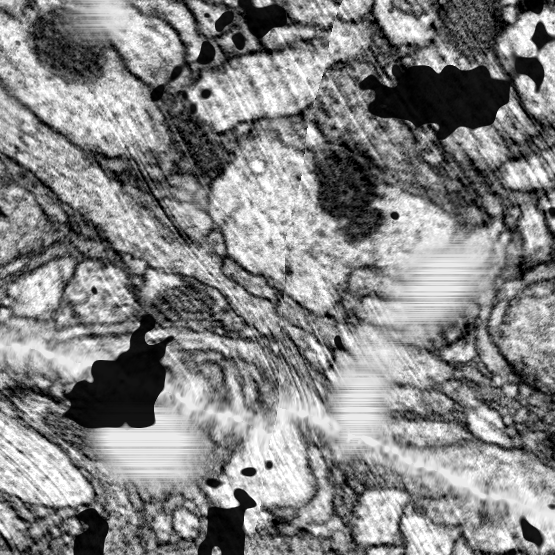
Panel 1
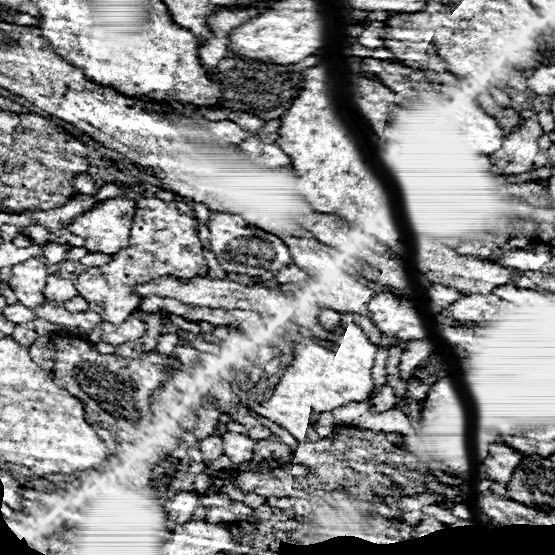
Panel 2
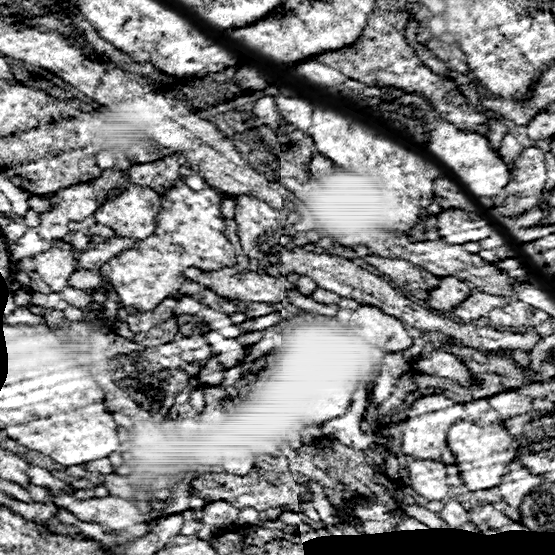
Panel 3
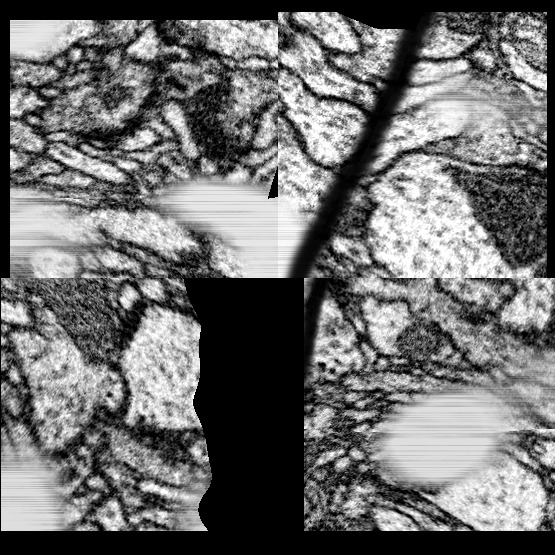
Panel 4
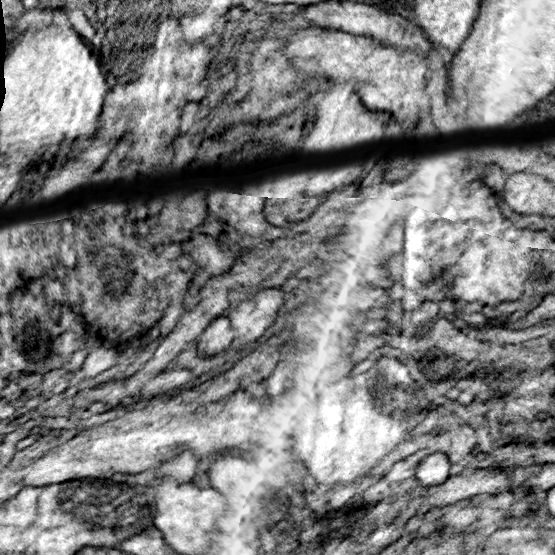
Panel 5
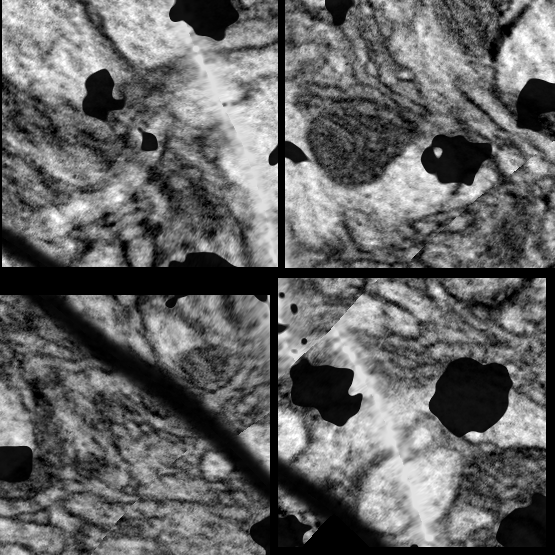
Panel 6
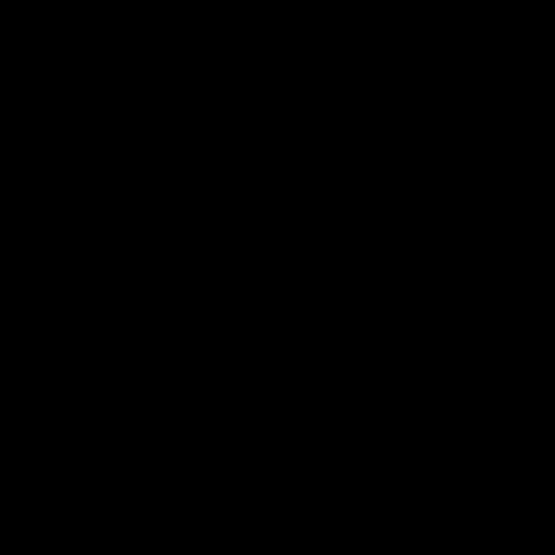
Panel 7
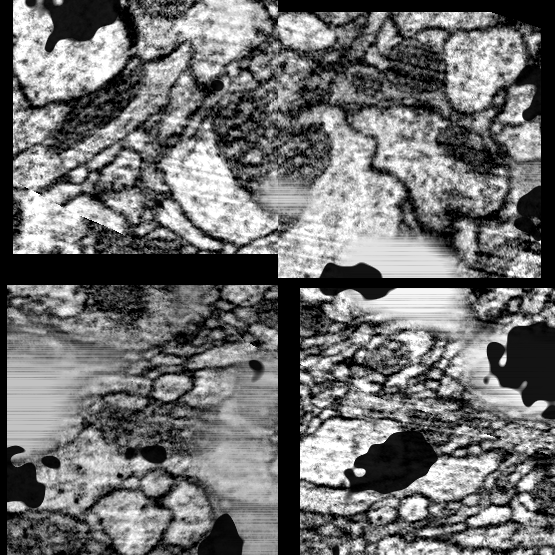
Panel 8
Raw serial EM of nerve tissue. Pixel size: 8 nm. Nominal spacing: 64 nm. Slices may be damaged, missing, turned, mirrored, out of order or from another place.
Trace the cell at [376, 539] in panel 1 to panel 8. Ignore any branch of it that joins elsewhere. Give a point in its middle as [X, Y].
[192, 520]

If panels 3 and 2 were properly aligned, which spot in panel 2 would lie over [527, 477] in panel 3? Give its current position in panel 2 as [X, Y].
[516, 453]

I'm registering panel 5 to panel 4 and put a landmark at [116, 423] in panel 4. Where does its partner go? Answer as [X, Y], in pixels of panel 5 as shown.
[97, 145]

